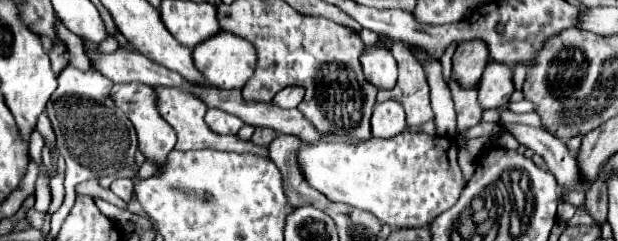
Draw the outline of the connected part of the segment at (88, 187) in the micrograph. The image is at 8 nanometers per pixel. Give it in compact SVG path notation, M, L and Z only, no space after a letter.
M87 180L85 184L77 184L77 186L75 186L75 192L77 192L77 194L89 194L89 196L95 196L95 198L103 198L103 200L107 200L107 202L119 206L119 208L125 208L125 202L123 202L121 198L117 198L111 190L101 188L101 186L97 184L97 180Z

